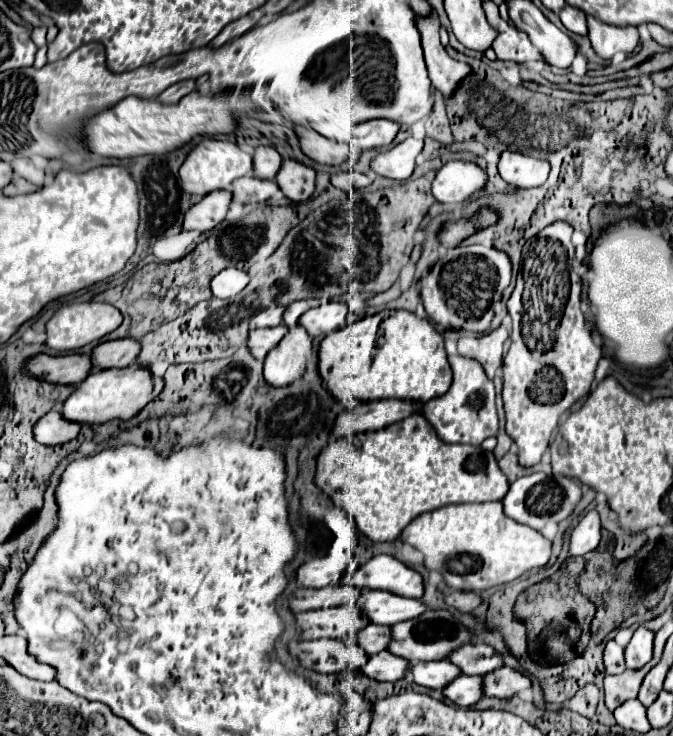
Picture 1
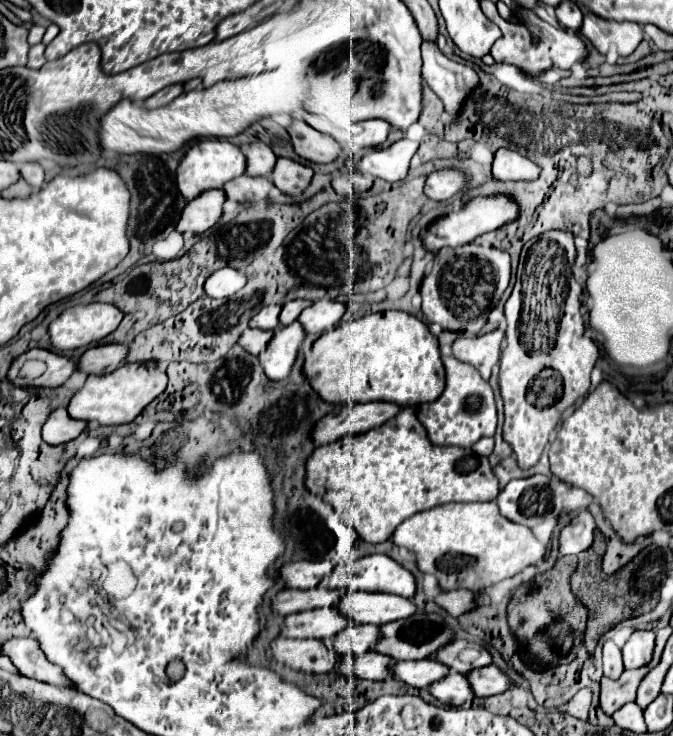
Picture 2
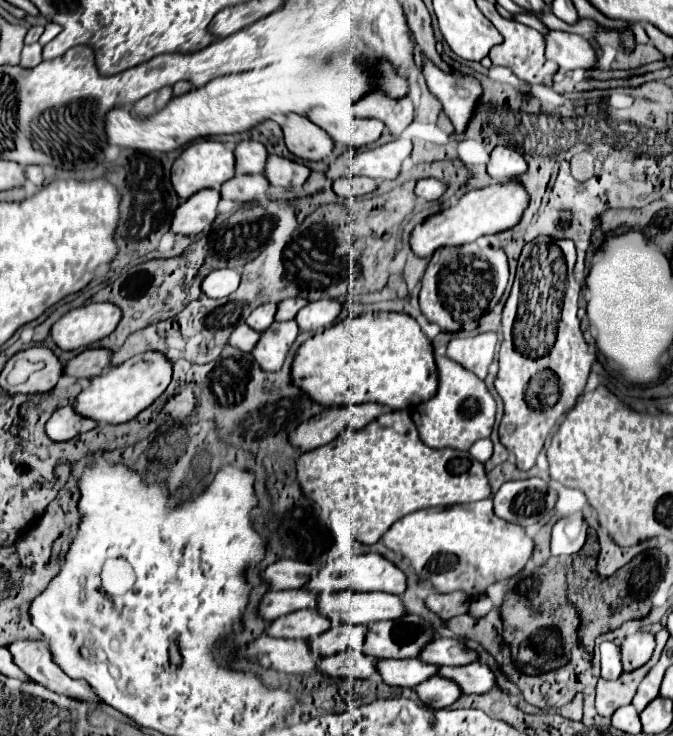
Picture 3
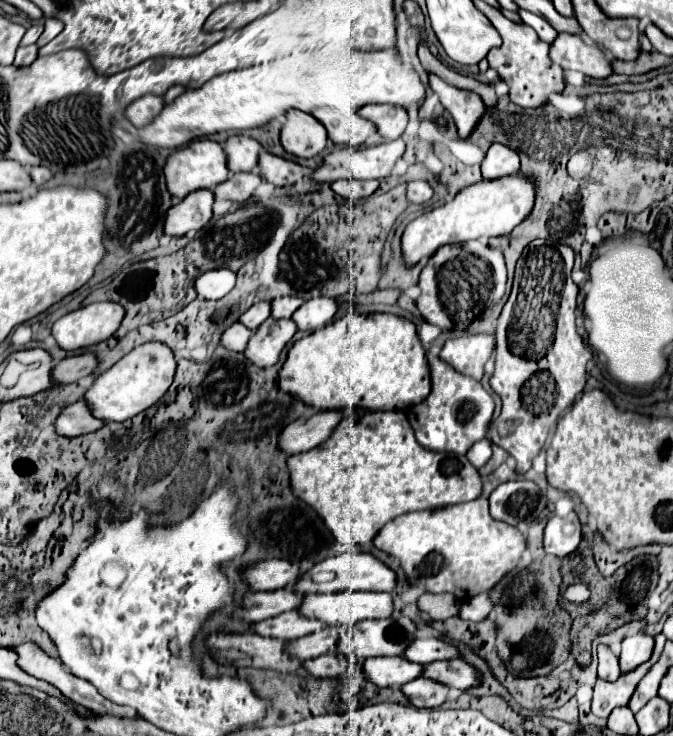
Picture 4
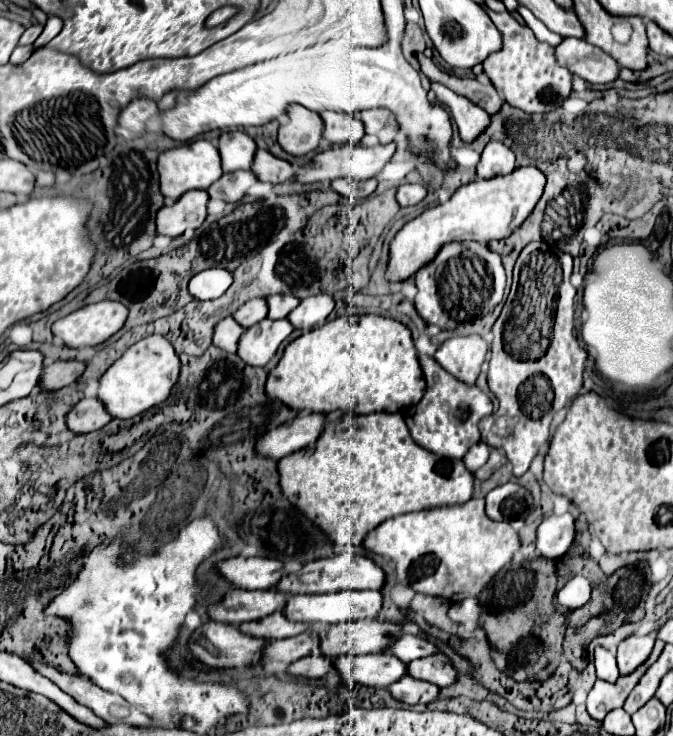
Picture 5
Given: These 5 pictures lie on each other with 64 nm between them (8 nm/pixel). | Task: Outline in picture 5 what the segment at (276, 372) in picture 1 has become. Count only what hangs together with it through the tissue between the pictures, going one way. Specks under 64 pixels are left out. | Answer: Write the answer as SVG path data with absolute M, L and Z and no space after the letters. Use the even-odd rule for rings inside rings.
M264 318L260 320L260 324L254 324L244 330L244 334L238 340L236 354L250 366L266 366L290 332L292 324L288 324L286 318L284 320Z

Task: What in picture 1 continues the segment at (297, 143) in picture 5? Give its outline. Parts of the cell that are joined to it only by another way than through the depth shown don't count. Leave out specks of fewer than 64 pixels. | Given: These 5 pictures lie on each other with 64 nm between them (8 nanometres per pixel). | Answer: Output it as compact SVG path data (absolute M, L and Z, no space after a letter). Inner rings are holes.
M294 126L294 132L300 140L300 150L314 162L318 164L328 164L328 166L340 166L346 160L356 160L360 156L360 152L352 150L348 144L336 142L336 140L328 140L324 136L320 136L314 130L306 130L302 126Z

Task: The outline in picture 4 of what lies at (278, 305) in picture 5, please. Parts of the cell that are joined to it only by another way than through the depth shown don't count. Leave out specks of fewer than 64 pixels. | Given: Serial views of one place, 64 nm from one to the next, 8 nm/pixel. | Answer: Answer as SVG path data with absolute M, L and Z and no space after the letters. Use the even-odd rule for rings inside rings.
M280 296L272 300L272 318L290 318L302 304L304 300L296 296Z

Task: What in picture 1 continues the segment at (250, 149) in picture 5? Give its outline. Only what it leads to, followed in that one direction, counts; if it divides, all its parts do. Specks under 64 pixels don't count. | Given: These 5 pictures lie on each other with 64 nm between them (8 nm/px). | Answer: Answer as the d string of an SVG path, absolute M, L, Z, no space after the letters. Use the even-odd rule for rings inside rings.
M258 146L254 150L254 176L264 180L274 180L276 172L280 170L282 156L272 146Z

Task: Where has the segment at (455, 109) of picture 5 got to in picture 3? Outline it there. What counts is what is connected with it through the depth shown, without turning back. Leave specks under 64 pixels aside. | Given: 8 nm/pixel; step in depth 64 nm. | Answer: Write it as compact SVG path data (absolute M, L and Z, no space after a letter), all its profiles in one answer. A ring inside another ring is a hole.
M424 62L424 76L430 92L440 100L456 132L464 132L482 96L480 82L474 76L466 76L460 72L440 72L434 64L428 62Z

